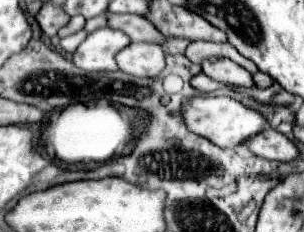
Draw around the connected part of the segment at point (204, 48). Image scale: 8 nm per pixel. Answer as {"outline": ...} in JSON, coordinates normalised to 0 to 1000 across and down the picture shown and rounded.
{"outline":[[[641,177],[641,185],[622,185],[622,211],[609,211],[609,246],[622,263],[641,263],[641,272],[668,272],[674,254],[694,254],[694,246],[747,246],[773,272],[786,272],[793,289],[806,289],[813,306],[826,306],[832,323],[845,315],[845,280],[819,254],[806,254],[766,194],[753,185],[681,185],[681,177]]]}

